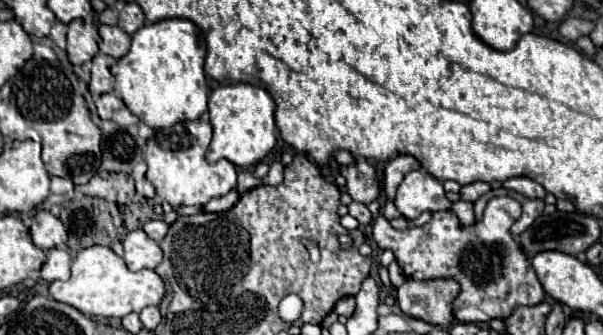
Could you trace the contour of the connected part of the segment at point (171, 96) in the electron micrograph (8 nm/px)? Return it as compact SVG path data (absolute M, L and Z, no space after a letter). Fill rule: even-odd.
M167 18L145 24L133 34L131 50L111 67L115 94L151 128L169 128L177 122L197 120L207 112L207 80L203 72L207 48L191 20Z

